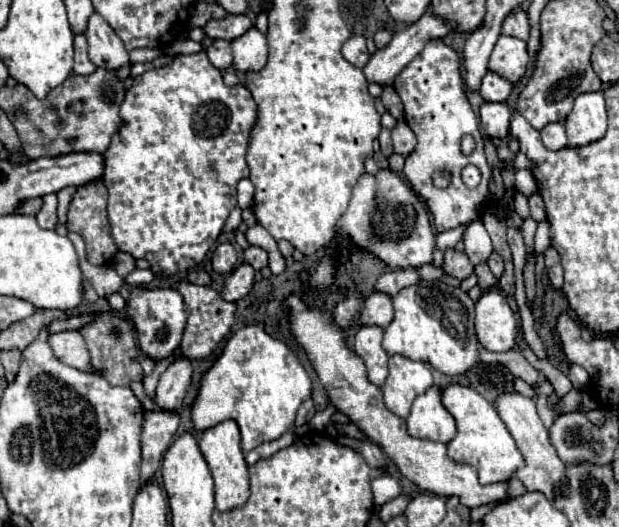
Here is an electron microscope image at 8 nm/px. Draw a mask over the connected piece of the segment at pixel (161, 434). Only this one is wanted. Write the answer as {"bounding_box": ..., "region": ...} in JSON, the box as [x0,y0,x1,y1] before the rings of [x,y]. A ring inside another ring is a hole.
{"bounding_box":[141,410,179,486],"region":[[[153,410],[145,412],[143,432],[141,432],[141,450],[143,450],[143,466],[141,466],[141,486],[149,482],[161,466],[163,454],[171,444],[171,436],[179,426],[177,412]]]}

